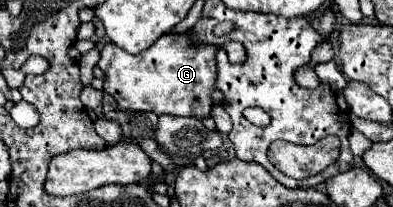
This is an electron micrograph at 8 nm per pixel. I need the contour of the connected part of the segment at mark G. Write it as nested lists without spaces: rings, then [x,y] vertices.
[[[165,34],[139,56],[131,56],[115,44],[107,44],[101,50],[97,66],[105,74],[103,90],[113,94],[119,110],[153,112],[157,116],[193,116],[197,120],[209,116],[211,92],[215,90],[215,46],[203,44],[195,48],[185,34]]]

